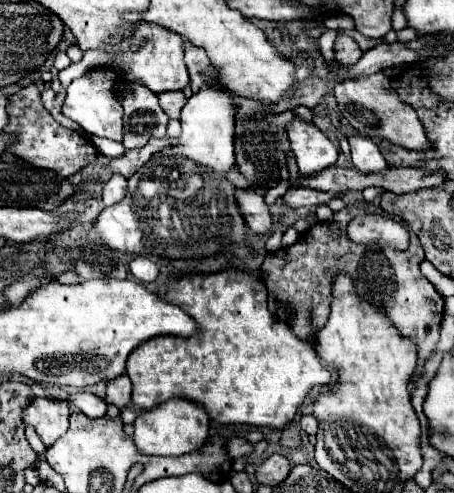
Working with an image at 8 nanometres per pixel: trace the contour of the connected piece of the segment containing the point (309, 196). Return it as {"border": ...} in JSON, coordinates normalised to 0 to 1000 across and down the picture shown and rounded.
{"border":[[[641,381],[632,385],[628,414],[637,422],[659,422],[659,418],[703,418],[703,414],[725,414],[733,402],[747,402],[751,394],[720,394],[707,385],[689,385],[689,381]]]}

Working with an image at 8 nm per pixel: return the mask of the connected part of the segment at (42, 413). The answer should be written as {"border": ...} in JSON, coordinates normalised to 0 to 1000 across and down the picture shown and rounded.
{"border":[[[73,807],[51,832],[51,856],[73,864],[95,901],[108,909],[130,884],[139,884],[143,856],[152,848],[152,819],[143,811]]]}

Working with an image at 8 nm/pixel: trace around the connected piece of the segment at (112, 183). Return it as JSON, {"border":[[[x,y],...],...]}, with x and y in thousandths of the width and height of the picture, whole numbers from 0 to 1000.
{"border":[[[249,353],[227,377],[227,410],[231,410],[231,418],[267,410],[275,402],[275,389],[280,389],[280,365],[267,353]]]}

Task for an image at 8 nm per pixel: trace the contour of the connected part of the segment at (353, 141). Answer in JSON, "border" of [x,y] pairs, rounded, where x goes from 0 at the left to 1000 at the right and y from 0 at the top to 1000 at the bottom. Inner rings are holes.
{"border":[[[773,276],[769,280],[769,296],[773,296],[773,316],[778,316],[778,333],[791,349],[839,349],[852,345],[857,333],[848,329],[844,312],[835,308],[830,292],[822,292],[813,280],[800,276]]]}

